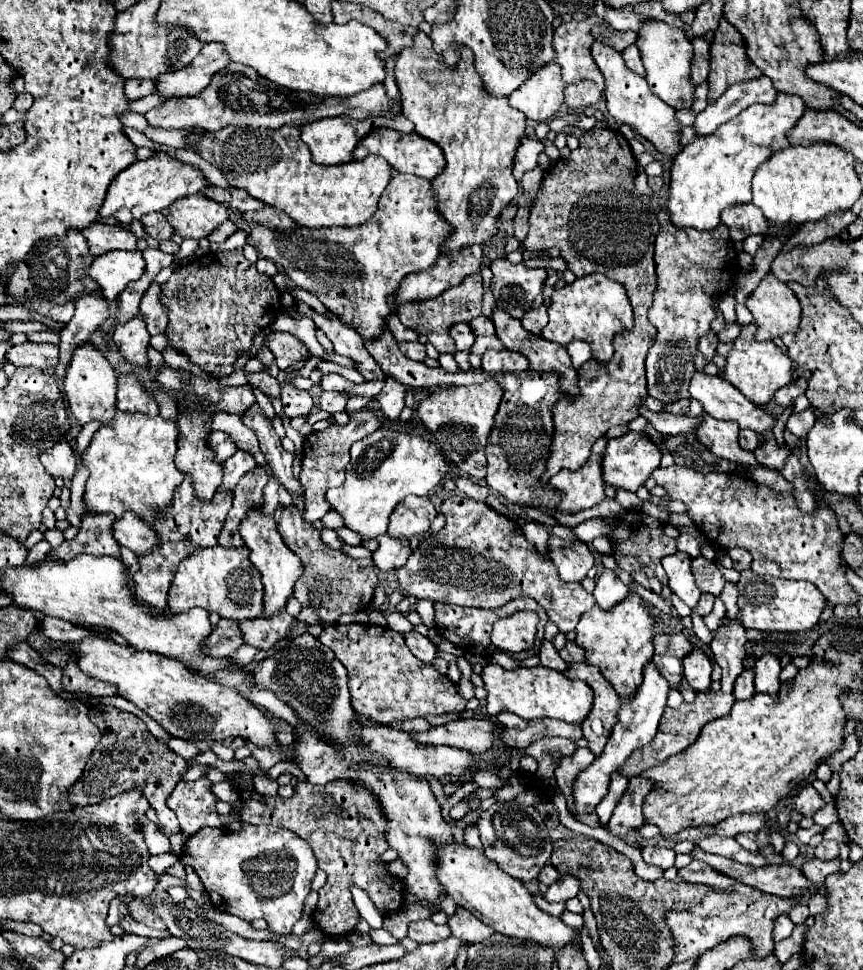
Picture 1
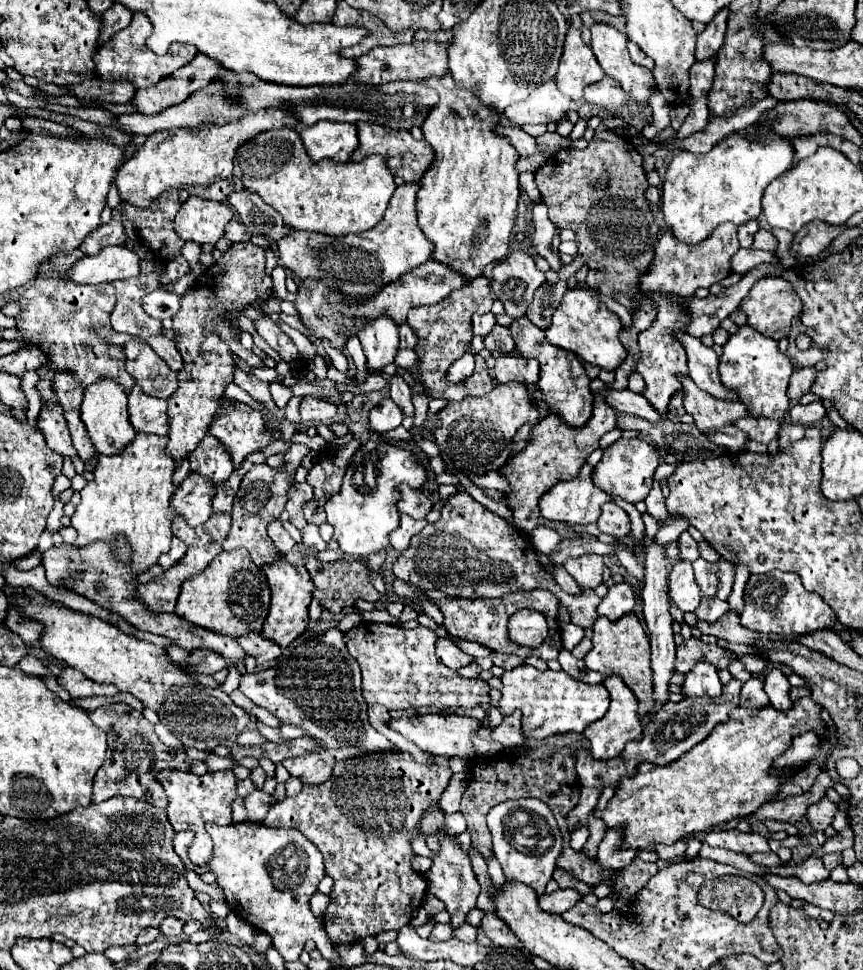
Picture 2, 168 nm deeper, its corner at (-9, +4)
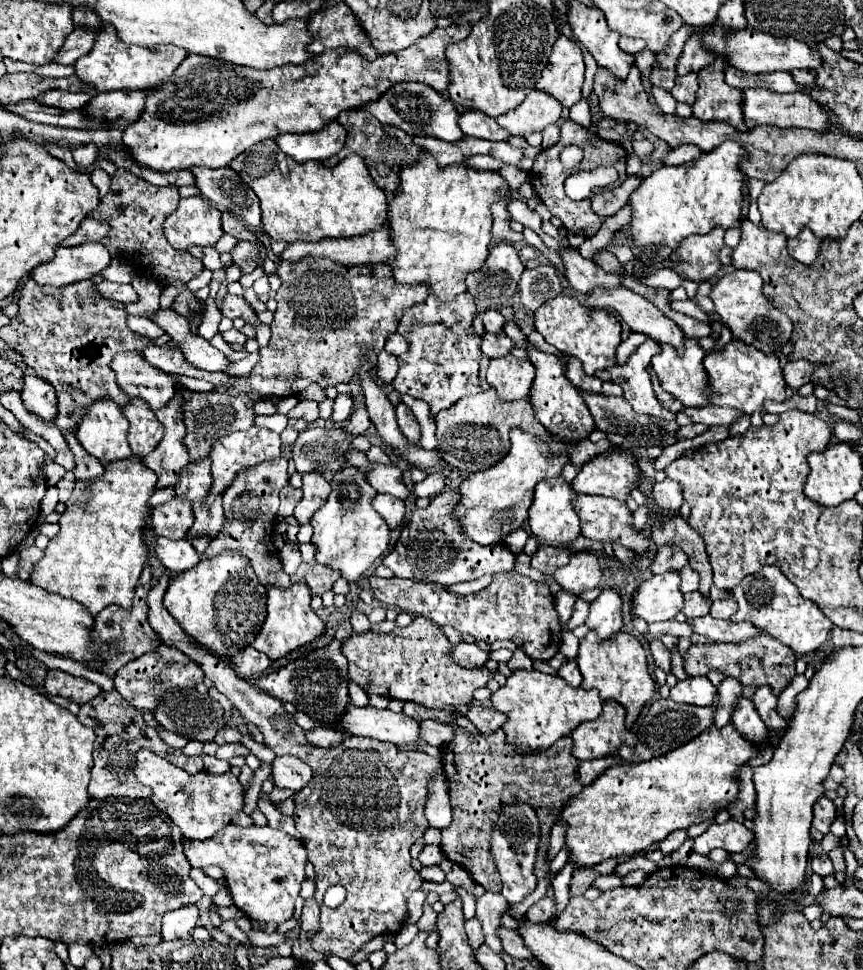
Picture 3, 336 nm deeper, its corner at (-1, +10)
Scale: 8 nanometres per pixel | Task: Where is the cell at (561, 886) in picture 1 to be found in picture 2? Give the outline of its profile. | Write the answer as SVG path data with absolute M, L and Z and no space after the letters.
M560 888L560 890L552 892L550 896L538 898L538 904L542 906L542 910L546 910L550 914L562 914L562 912L570 910L578 900L580 900L580 894L576 890L570 890L570 888L562 890Z

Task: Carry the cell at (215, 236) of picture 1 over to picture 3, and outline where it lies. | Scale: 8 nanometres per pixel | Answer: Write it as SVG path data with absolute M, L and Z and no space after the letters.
M224 212L222 214L222 230L230 236L234 236L236 240L250 240L250 242L256 242L256 236L254 232L250 232L248 228L242 226L242 222L238 218L234 218L230 212Z

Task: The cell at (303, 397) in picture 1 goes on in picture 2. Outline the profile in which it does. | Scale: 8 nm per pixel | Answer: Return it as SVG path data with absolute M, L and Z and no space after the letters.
M304 398L300 404L300 418L304 422L312 420L312 422L332 422L338 414L338 406L318 400L318 398Z

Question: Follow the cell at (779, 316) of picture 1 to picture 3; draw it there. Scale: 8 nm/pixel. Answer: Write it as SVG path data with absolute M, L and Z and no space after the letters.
M734 270L734 272L726 274L718 284L714 284L710 298L716 306L716 314L732 330L734 338L738 338L746 344L752 344L766 354L780 352L780 346L784 346L788 342L790 332L792 332L790 318L782 310L774 308L774 304L770 304L770 300L766 300L766 296L762 292L762 278L758 276L758 272Z

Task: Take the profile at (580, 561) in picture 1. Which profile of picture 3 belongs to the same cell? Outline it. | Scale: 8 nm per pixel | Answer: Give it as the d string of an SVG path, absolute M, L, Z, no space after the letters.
M578 552L566 566L560 566L554 572L554 578L566 592L582 594L584 590L598 586L602 578L602 566L592 552Z

